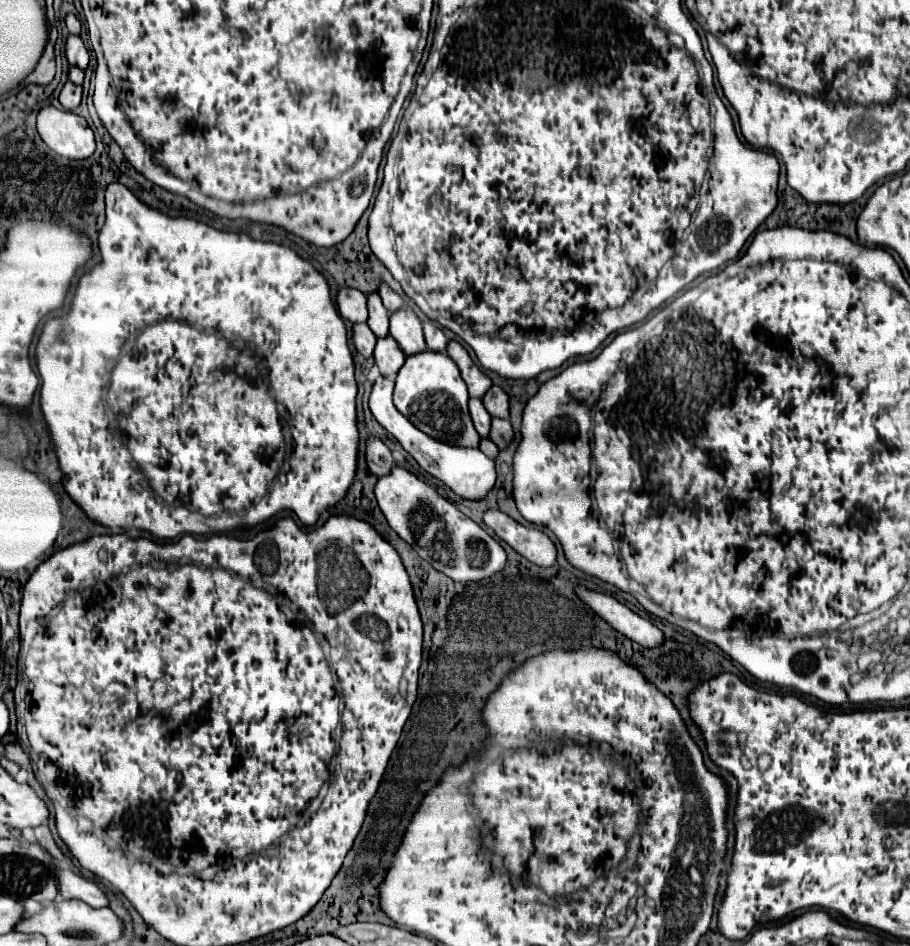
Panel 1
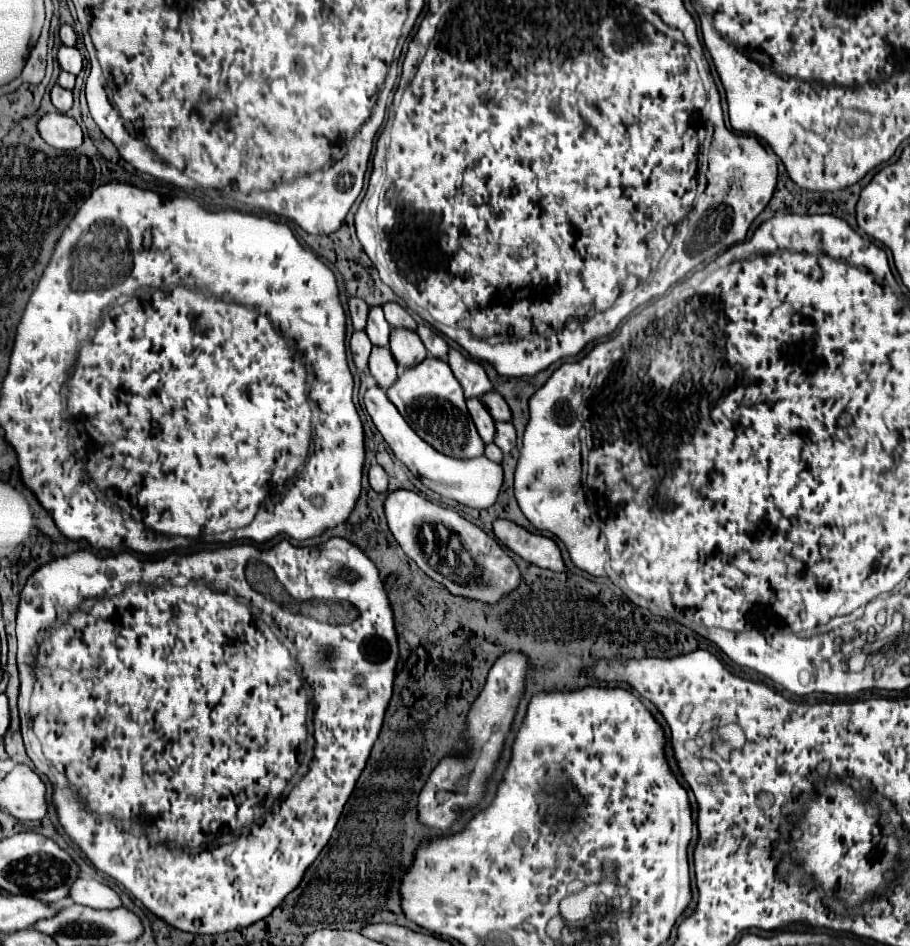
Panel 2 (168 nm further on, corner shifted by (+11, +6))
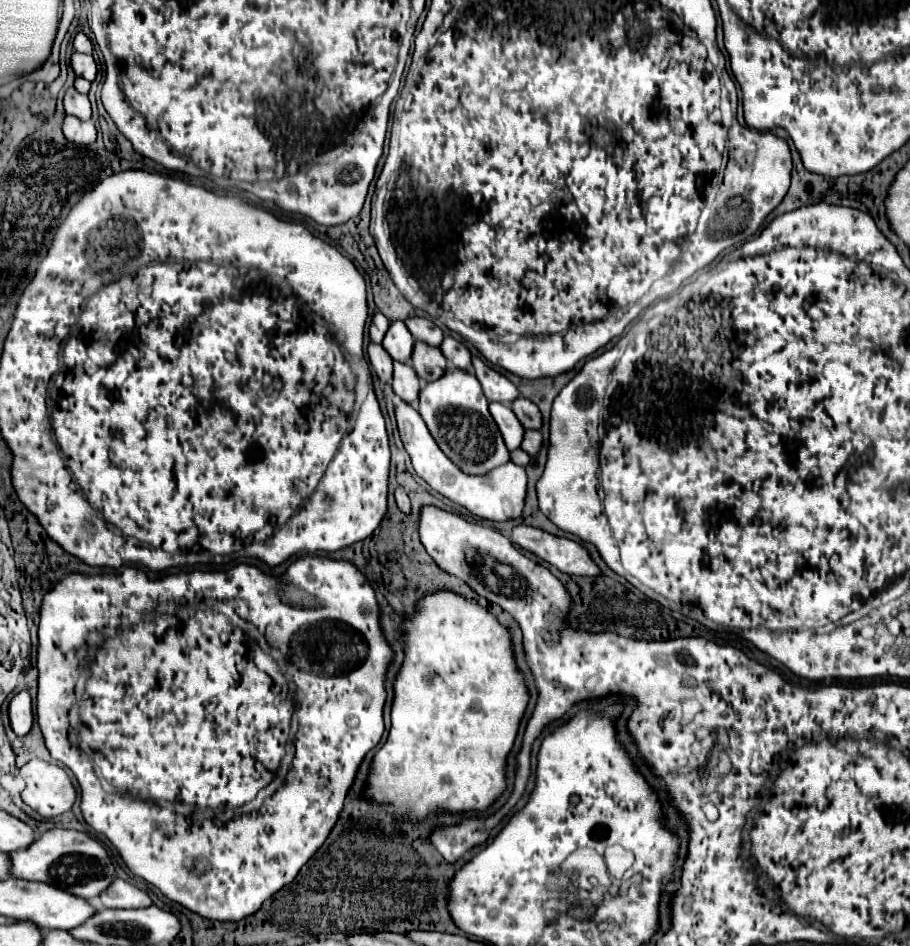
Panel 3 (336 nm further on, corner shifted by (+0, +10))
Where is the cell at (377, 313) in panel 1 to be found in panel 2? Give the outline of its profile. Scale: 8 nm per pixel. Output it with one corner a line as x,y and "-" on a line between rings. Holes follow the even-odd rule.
371,307
365,333
369,335
369,339
371,339
373,345
381,345
381,347
389,345
389,327
391,325
385,321
381,307

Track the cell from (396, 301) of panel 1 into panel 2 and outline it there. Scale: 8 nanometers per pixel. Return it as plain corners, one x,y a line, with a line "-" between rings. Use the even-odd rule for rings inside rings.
385,303
383,311
385,311
385,319
393,327
407,327
407,329
415,329
417,327
413,317
399,303

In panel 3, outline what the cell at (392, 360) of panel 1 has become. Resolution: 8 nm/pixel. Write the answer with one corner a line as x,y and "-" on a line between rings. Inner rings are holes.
394,363
394,393
404,399
408,405
418,405
418,395
422,389
420,379
416,377
416,371
410,365

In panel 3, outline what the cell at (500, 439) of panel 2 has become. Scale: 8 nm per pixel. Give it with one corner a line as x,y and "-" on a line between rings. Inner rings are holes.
526,431
524,435
524,441
522,441
522,449
528,453
528,455
536,455
542,447
542,433
540,431

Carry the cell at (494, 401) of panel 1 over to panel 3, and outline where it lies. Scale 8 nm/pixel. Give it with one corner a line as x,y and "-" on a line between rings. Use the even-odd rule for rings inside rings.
520,397
518,401
512,403
512,411
516,413
516,417
524,425
524,429
540,429
542,427
542,413
530,399

